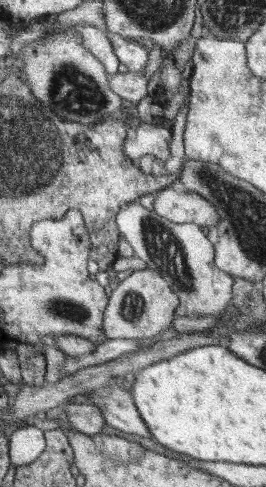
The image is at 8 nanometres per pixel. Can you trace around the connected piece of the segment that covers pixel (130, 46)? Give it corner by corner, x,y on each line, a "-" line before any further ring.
113,32
105,33
105,35
110,39
120,63
123,63
129,72
141,72
141,69
147,67
150,52
147,43
129,41
123,35

